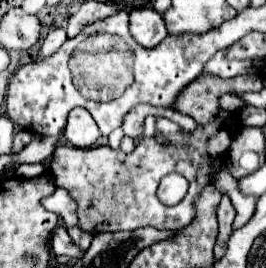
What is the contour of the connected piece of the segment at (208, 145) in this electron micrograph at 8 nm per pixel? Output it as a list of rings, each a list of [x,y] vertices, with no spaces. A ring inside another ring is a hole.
[[[221,110],[211,124],[203,124],[195,128],[195,132],[183,132],[175,122],[167,118],[157,118],[157,130],[163,142],[157,138],[143,138],[129,154],[123,154],[119,148],[113,150],[108,145],[75,148],[63,144],[55,148],[49,172],[55,176],[55,186],[65,188],[77,202],[77,226],[83,232],[97,236],[103,232],[135,230],[139,226],[179,230],[195,218],[195,200],[199,198],[199,192],[203,192],[203,188],[209,184],[195,182],[197,172],[207,156],[209,160],[217,160],[229,152],[233,136],[239,130],[239,122],[235,122],[233,112]],[[171,172],[179,172],[189,180],[189,192],[179,204],[165,206],[157,198],[157,186],[161,178]]]

